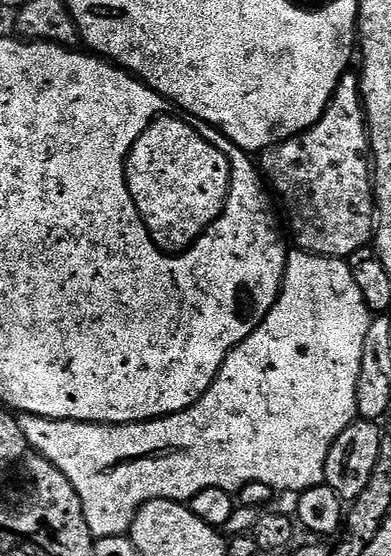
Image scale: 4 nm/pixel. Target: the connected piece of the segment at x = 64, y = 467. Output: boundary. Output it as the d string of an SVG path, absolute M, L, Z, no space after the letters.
M292 250L288 253L288 265L284 271L284 285L280 288L280 297L274 302L270 314L255 330L249 334L234 351L228 355L226 362L218 370L215 382L190 406L172 416L161 416L159 420L143 420L141 424L79 424L77 420L47 420L41 416L19 417L20 429L35 452L41 452L55 468L62 470L74 486L78 498L82 502L82 510L86 514L86 522L90 526L96 540L123 536L131 529L136 511L151 500L179 500L187 502L198 494L198 490L226 490L233 494L239 493L250 482L263 482L270 486L273 493L293 492L299 494L308 488L317 488L324 483L326 470L326 454L330 454L330 446L357 419L356 395L358 394L358 374L362 370L362 346L366 343L366 330L370 330L370 322L374 319L373 312L366 306L366 298L362 298L362 290L354 282L354 274L350 274L347 259L335 256L315 256L313 252Z

